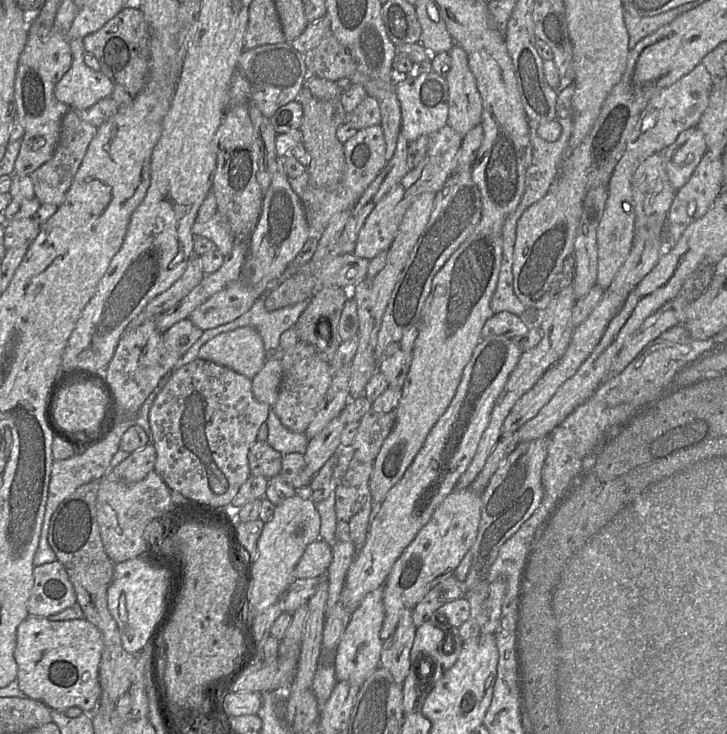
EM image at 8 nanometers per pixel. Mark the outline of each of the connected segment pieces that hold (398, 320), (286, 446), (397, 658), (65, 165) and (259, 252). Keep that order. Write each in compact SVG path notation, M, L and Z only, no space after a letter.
M471 168L456 170L434 199L430 219L406 261L392 290L382 317L375 348L380 362L387 346L400 342L404 333L420 319L432 281L459 246L472 234L482 215L481 194L472 180Z
M272 409L269 411L265 423L268 427L266 441L272 448L282 455L304 454L310 441L305 433L296 433L286 428Z
M405 609L394 633L383 643L380 667L388 670L398 684L403 684L411 667L410 652L416 627L412 619L413 609Z
M69 109L63 116L59 141L52 157L29 175L40 204L54 204L57 207L62 204L97 129L82 120L74 109Z
M278 157L278 160L278 168L273 173L269 188L263 195L258 222L247 241L247 255L241 277L211 296L188 317L203 331L227 324L247 312L266 292L267 286L284 273L307 238L312 235L301 198L290 186L289 177L282 167L282 158Z

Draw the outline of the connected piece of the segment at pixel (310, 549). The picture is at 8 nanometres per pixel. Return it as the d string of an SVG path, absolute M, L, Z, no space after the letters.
M318 539L310 543L294 569L294 578L314 578L325 576L332 562L332 547Z

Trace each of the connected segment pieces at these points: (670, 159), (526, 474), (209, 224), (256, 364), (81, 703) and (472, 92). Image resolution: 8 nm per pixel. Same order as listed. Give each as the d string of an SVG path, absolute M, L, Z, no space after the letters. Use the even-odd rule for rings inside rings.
M697 126L682 131L675 142L661 152L668 179L676 191L688 182L706 152L704 135Z
M549 436L519 443L491 477L489 484L481 494L482 508L478 535L471 547L471 565L465 579L467 591L464 598L470 604L470 618L458 628L462 641L483 634L479 621L488 619L486 609L487 591L490 584L487 580L488 572L501 546L519 530L541 504L544 495L541 474L548 453L548 445Z
M218 211L206 222L195 221L192 226L194 236L203 236L211 240L225 257L233 247L235 235L227 219Z
M241 327L207 341L200 348L198 358L230 368L252 380L264 365L265 350L254 328Z
M29 615L19 624L16 633L14 658L18 666L18 686L26 697L44 703L50 709L65 713L69 707L78 706L84 713L93 713L101 695L99 664L102 648L100 631L87 619L53 621Z
M455 43L448 53L452 61L446 77L449 94L448 125L465 136L481 124L483 101L464 49Z

